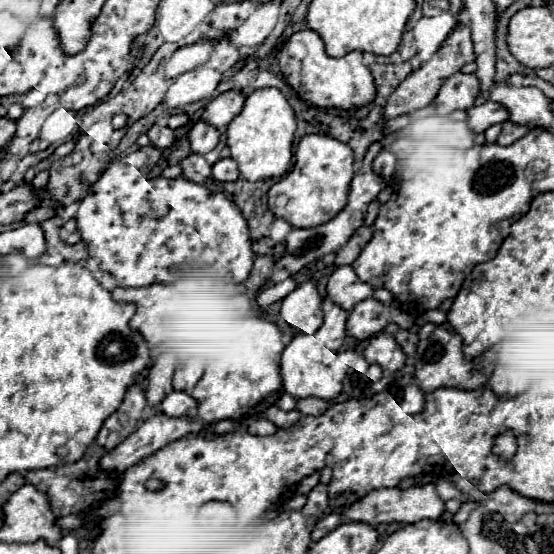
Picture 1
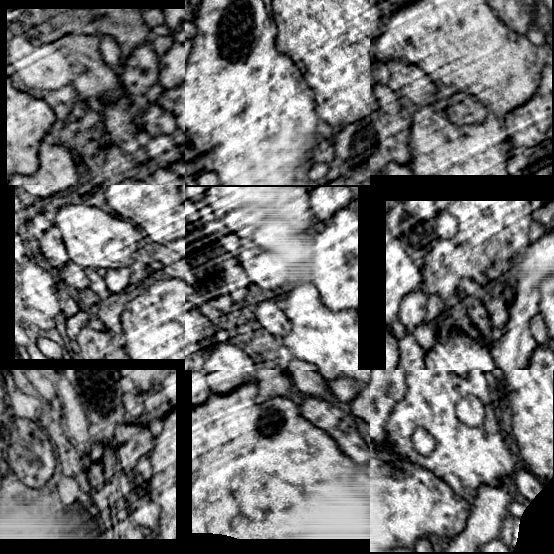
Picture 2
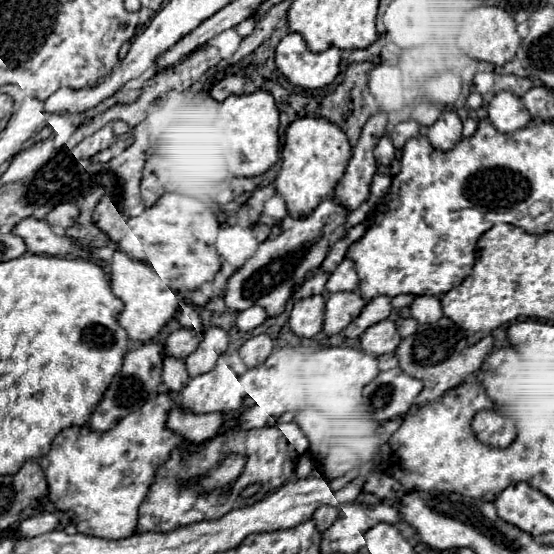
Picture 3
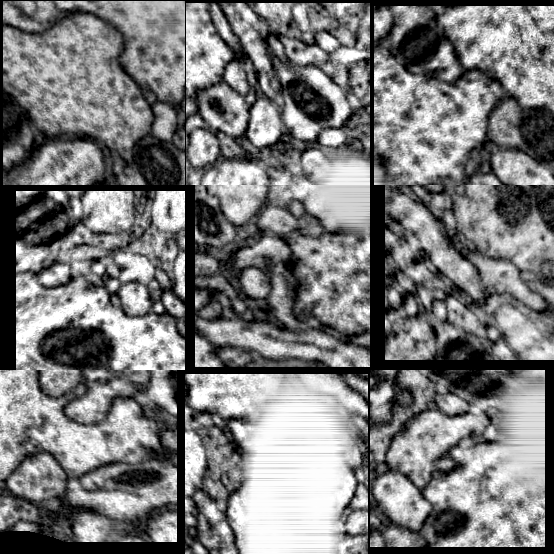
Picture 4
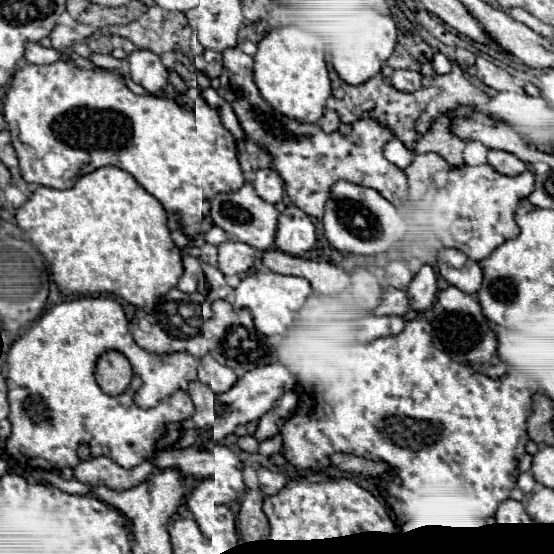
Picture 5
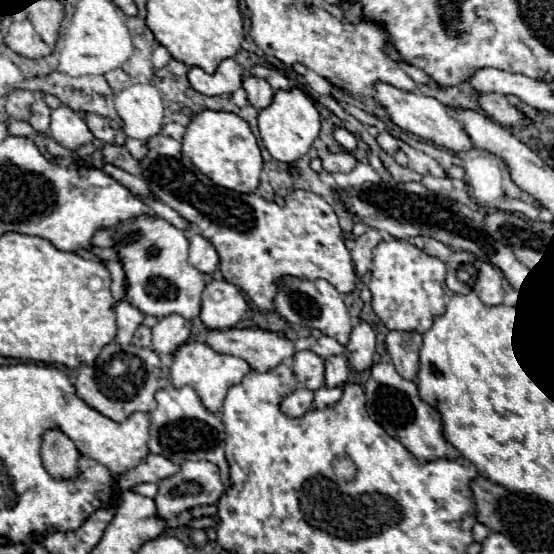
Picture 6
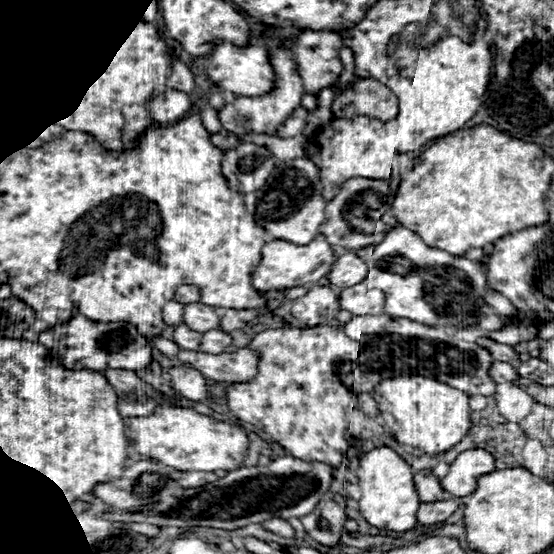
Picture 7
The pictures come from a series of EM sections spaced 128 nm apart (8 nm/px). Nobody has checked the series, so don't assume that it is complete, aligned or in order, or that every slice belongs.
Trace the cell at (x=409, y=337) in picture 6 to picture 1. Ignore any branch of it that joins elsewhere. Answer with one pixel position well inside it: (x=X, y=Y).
(x=159, y=309)

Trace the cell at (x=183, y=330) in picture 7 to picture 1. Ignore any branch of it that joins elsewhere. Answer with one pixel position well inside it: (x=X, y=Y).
(x=187, y=373)

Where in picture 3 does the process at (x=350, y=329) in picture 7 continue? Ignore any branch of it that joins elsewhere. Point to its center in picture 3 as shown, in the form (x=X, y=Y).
(x=343, y=278)

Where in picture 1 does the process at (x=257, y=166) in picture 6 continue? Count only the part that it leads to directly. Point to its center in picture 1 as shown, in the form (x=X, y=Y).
(x=316, y=189)

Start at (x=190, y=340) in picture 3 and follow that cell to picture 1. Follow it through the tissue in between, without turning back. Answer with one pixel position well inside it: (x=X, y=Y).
(x=159, y=385)

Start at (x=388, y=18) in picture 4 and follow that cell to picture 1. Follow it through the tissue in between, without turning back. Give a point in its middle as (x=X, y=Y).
(x=179, y=404)

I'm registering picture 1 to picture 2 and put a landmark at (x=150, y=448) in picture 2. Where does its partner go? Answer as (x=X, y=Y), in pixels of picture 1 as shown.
(x=38, y=261)

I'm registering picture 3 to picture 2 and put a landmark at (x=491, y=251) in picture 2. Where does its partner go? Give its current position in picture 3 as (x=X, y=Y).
(x=394, y=473)

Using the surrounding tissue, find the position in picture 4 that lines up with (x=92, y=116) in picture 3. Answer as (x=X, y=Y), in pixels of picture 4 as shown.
(x=471, y=287)

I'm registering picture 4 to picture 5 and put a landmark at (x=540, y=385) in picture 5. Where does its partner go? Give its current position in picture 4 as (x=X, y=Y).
(x=503, y=80)

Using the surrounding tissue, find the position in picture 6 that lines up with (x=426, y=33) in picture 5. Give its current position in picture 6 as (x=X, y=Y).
(x=344, y=123)

